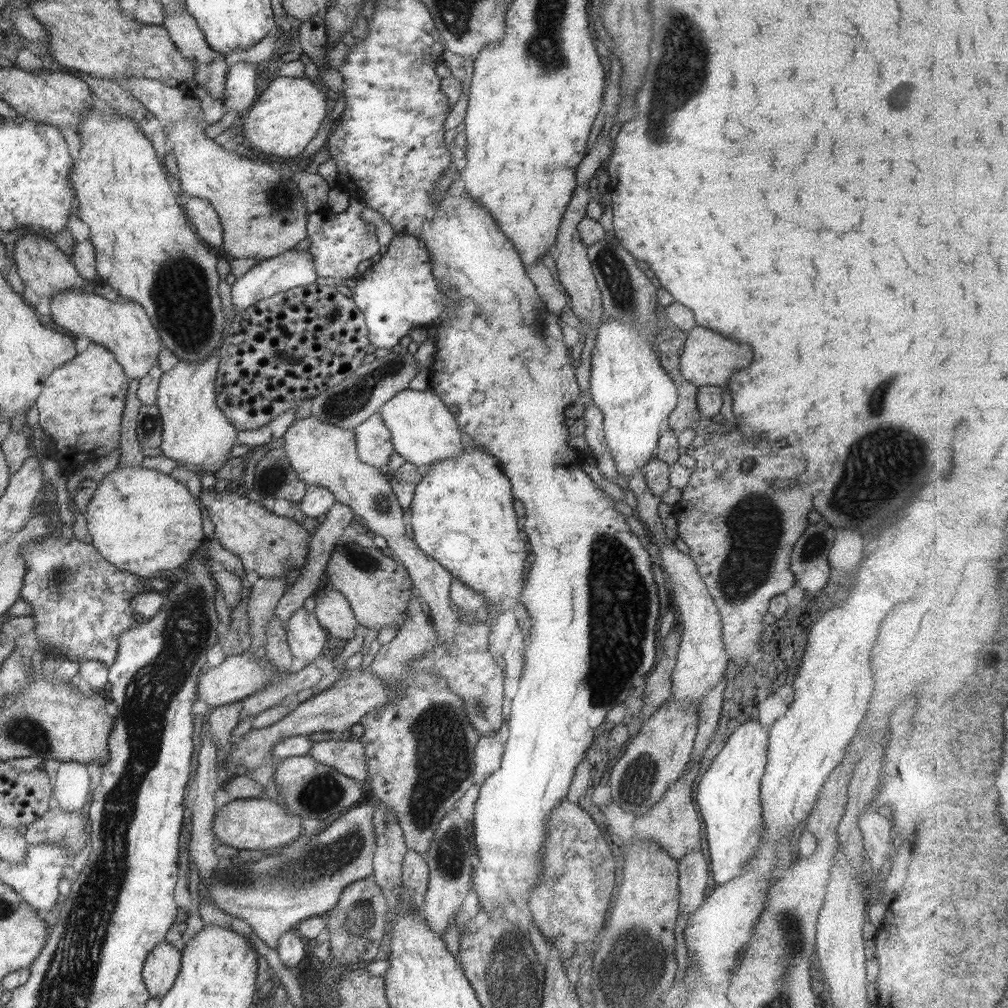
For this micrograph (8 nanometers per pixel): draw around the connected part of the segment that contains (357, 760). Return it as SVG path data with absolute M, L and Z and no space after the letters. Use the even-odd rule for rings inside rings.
M347 736L339 740L330 738L326 741L315 739L310 749L310 757L316 762L326 764L339 774L352 778L362 784L367 783L366 748L362 742L354 737Z

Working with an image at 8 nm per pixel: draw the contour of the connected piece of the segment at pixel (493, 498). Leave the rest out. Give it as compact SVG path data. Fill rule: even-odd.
M466 438L465 445L466 449L462 455L440 459L422 470L422 481L416 485L410 518L407 520L413 526L413 541L418 544L420 550L434 558L463 584L480 591L484 597L490 599L499 614L508 609L515 612L518 625L526 632L529 629L529 617L524 604L520 602L520 593L524 589L524 579L531 557L514 512L512 483L500 469L496 458L486 453L482 445L474 445L471 438Z

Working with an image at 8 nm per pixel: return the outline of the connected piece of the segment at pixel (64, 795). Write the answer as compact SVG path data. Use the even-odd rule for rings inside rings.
M62 762L53 787L53 796L58 800L60 811L80 811L90 794L90 776L85 765L78 762Z

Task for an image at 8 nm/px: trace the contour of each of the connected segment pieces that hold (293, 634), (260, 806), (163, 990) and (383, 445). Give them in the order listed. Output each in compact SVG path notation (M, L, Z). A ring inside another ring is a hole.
M304 607L294 612L287 622L286 633L291 654L306 661L306 665L312 664L316 657L322 655L324 645L332 644L315 613L308 612Z
M268 798L236 799L216 813L212 830L220 845L239 850L278 850L297 840L302 832L300 816L289 816L287 810Z
M166 941L152 949L146 957L142 978L149 996L162 998L174 986L182 967L181 950Z
M378 412L358 425L356 434L356 454L368 466L380 468L389 463L390 454L394 452L391 434Z

